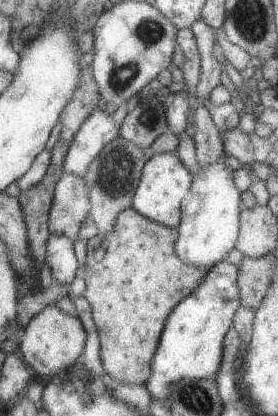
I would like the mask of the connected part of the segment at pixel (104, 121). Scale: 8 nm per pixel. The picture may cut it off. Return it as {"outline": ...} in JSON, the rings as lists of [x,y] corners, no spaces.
{"outline":[[[97,108],[86,124],[75,136],[74,144],[67,154],[64,172],[73,172],[81,178],[87,177],[87,172],[95,158],[121,134],[122,124],[115,124],[112,111]]]}

